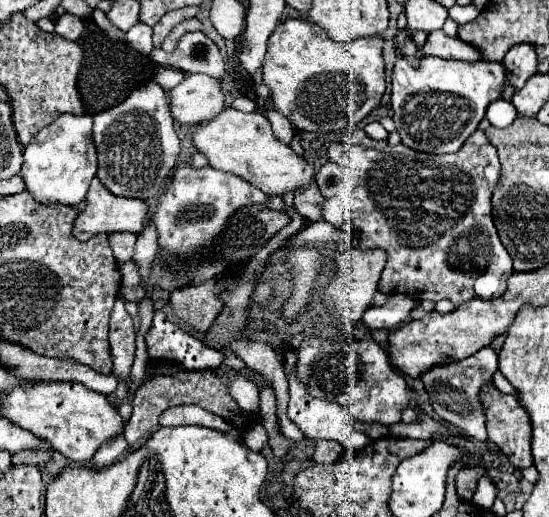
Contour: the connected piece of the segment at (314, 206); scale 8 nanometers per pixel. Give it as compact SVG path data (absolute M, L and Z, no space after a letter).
M317 184L301 186L299 190L295 190L293 206L303 218L307 218L307 220L323 220L321 204L323 204L323 196L321 196Z

